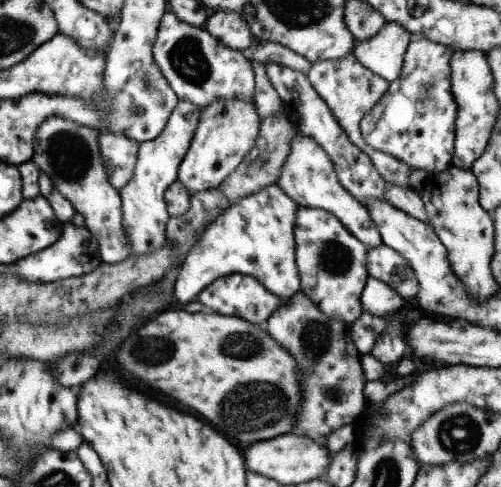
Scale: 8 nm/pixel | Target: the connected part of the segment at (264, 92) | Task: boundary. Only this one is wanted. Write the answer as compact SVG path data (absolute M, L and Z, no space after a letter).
M252 62L251 65L254 67L255 72L253 100L258 116L262 121L266 117L275 116L282 101L268 78L265 65L259 62Z

